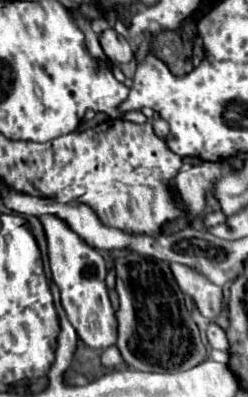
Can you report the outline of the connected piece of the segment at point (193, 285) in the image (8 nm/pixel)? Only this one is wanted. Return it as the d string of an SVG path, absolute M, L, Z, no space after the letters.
M173 263L171 271L181 291L195 299L195 305L199 307L201 315L213 321L223 309L223 289L205 279L205 275L201 275L199 271L193 271L191 267Z

